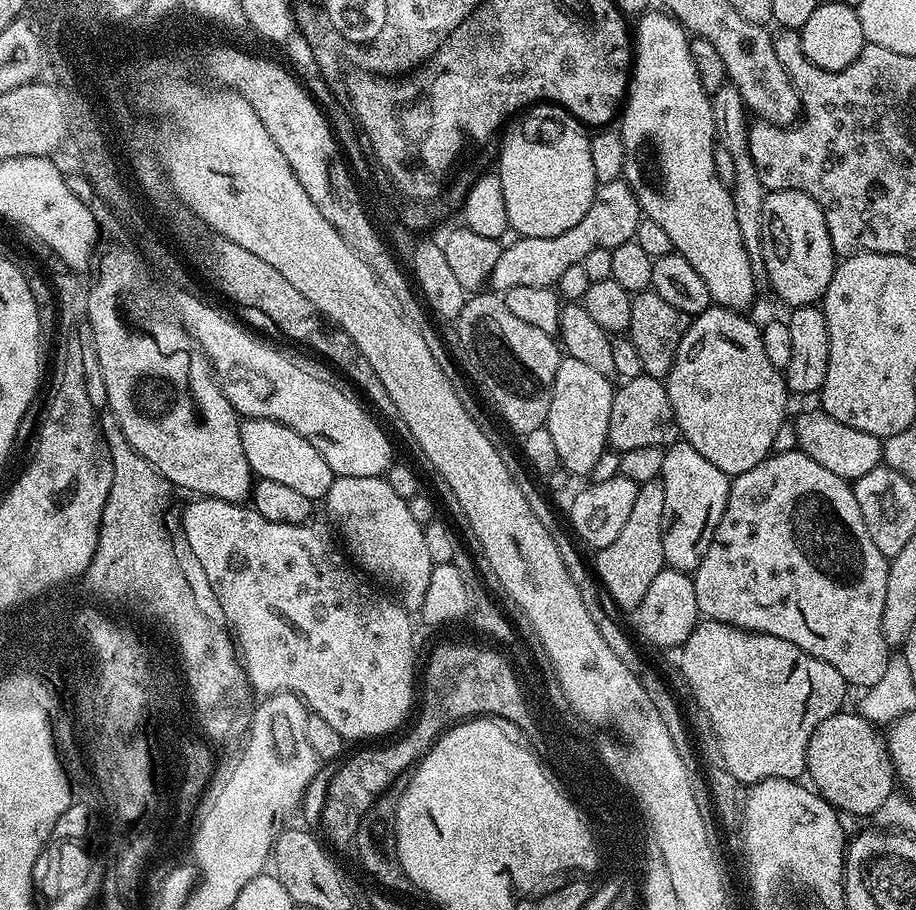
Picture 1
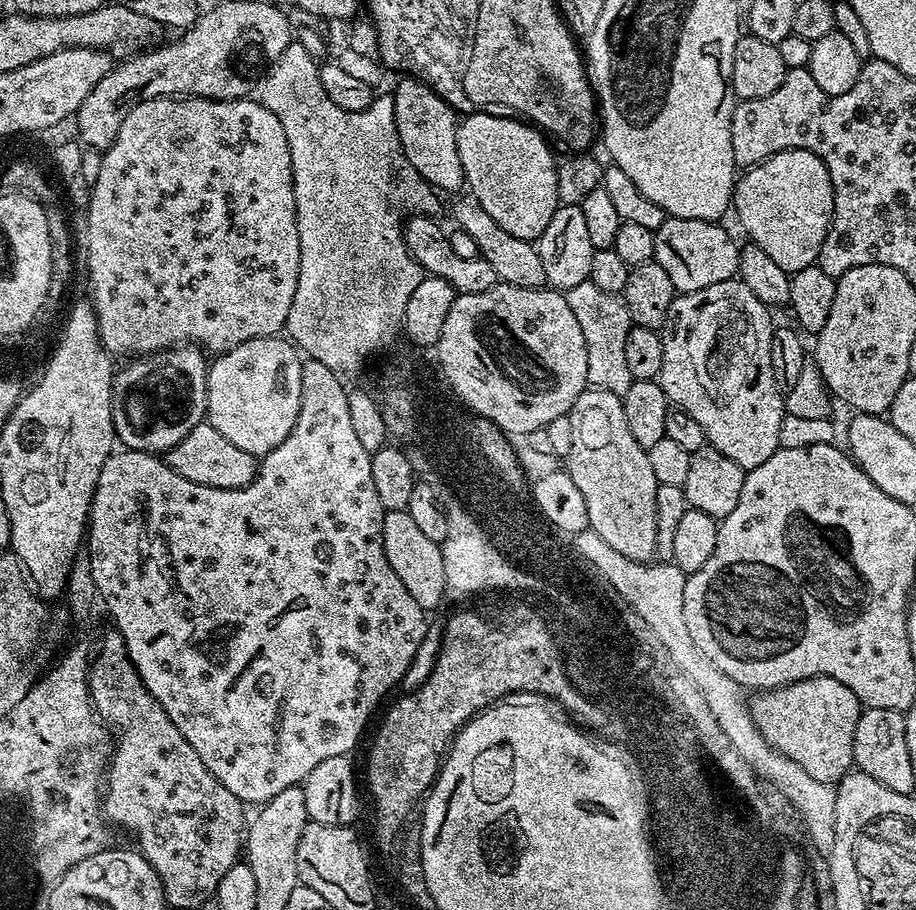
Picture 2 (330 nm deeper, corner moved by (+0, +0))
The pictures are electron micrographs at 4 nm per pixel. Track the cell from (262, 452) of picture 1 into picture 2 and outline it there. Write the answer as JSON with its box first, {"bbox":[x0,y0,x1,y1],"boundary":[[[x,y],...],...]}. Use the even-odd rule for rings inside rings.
{"bbox":[206,334,304,458],"boundary":[[[280,334],[247,340],[238,346],[234,346],[234,350],[219,353],[219,355],[217,355],[208,366],[208,407],[206,409],[207,423],[212,424],[214,426],[214,430],[218,430],[218,434],[222,434],[222,438],[226,438],[230,442],[234,442],[234,446],[242,446],[242,450],[246,450],[251,456],[263,458],[263,456],[270,450],[274,450],[282,442],[286,442],[286,438],[290,434],[290,430],[294,430],[296,419],[298,418],[298,410],[300,409],[300,399],[302,398],[303,369],[304,365],[302,363],[302,356],[296,345],[293,344],[291,340]]]}

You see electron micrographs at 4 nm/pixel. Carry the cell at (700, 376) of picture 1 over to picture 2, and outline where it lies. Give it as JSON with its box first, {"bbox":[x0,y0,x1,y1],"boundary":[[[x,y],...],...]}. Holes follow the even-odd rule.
{"bbox":[658,278,786,470],"boundary":[[[733,278],[706,286],[706,290],[677,294],[662,329],[662,370],[658,383],[669,405],[686,410],[702,426],[710,447],[726,454],[730,462],[738,462],[745,470],[762,466],[770,454],[781,448],[780,431],[786,415],[785,393],[774,382],[774,370],[770,366],[774,321],[768,312],[769,305],[754,298],[750,286]]]}

